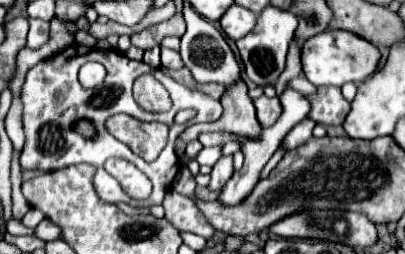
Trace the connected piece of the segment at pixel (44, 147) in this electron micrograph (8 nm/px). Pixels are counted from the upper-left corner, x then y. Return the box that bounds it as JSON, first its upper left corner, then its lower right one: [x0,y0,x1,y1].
[21,46,223,206]

